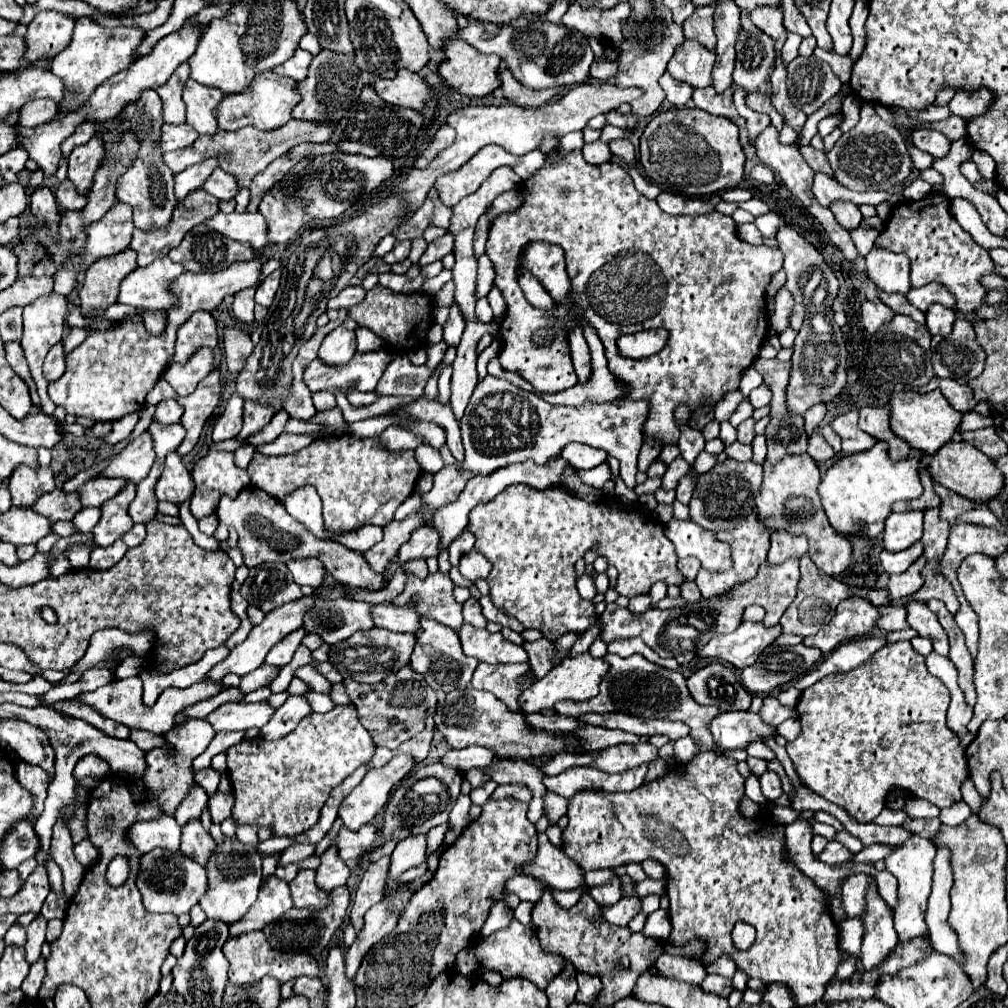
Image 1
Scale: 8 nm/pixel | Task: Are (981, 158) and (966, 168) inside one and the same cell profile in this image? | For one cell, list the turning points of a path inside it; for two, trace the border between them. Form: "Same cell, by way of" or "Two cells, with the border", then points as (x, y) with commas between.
Two cells, with the border (972, 160), (975, 162), (975, 165), (977, 165), (977, 169), (979, 169), (979, 173), (982, 175), (983, 179)

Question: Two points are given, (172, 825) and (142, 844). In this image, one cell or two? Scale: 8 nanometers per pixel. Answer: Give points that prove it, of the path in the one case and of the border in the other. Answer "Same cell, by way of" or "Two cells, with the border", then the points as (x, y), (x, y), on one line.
Same cell, by way of (142, 842)

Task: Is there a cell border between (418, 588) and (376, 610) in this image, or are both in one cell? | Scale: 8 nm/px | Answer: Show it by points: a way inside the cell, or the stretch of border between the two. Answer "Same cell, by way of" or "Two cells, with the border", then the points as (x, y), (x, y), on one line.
Two cells, with the border (394, 603), (397, 607), (412, 605), (414, 606), (415, 611), (417, 611), (417, 613), (419, 613), (420, 616)

